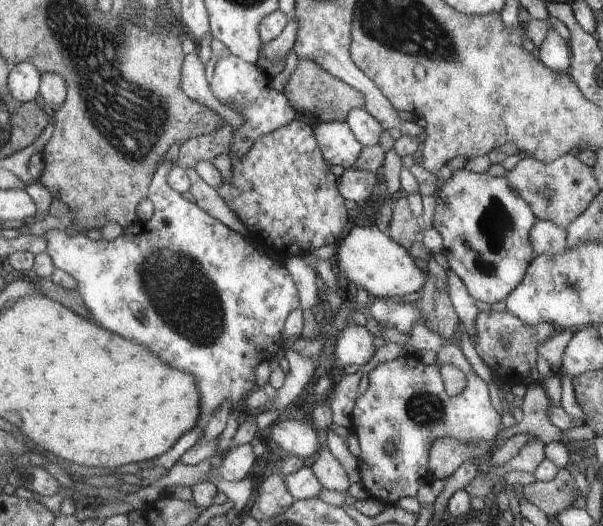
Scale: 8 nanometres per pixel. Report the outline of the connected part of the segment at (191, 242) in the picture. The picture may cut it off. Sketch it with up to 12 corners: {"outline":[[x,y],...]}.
{"outline":[[153,174],[119,238],[43,234],[99,326],[196,376],[258,388],[300,308],[286,266]]}

